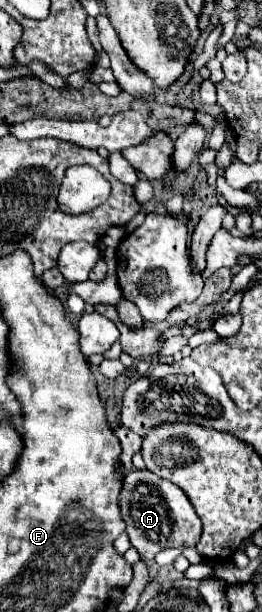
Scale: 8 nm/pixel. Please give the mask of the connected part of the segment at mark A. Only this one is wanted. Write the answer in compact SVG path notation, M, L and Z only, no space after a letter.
M135 469L123 477L119 507L127 525L129 541L145 561L151 561L161 549L193 547L197 545L197 539L201 539L203 525L185 491L149 469Z

